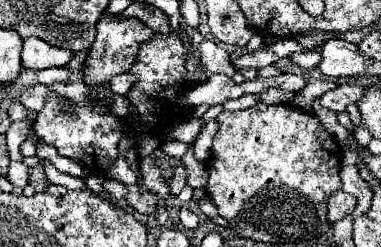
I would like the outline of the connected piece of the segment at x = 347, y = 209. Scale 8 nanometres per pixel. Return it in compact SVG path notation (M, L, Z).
M335 191L331 197L329 197L329 221L335 223L339 219L345 219L353 213L357 205L357 199L345 191Z

